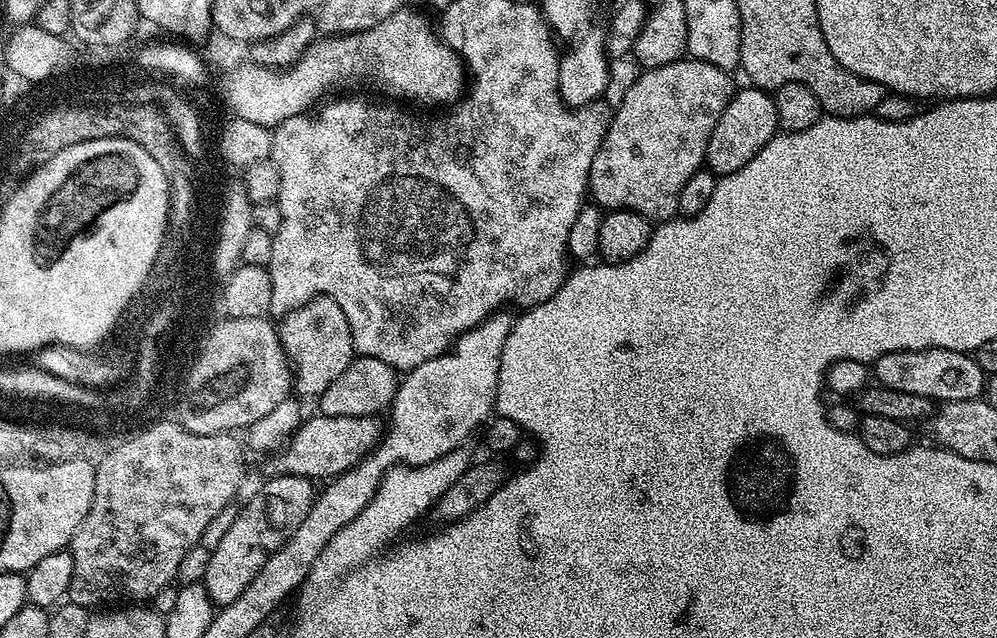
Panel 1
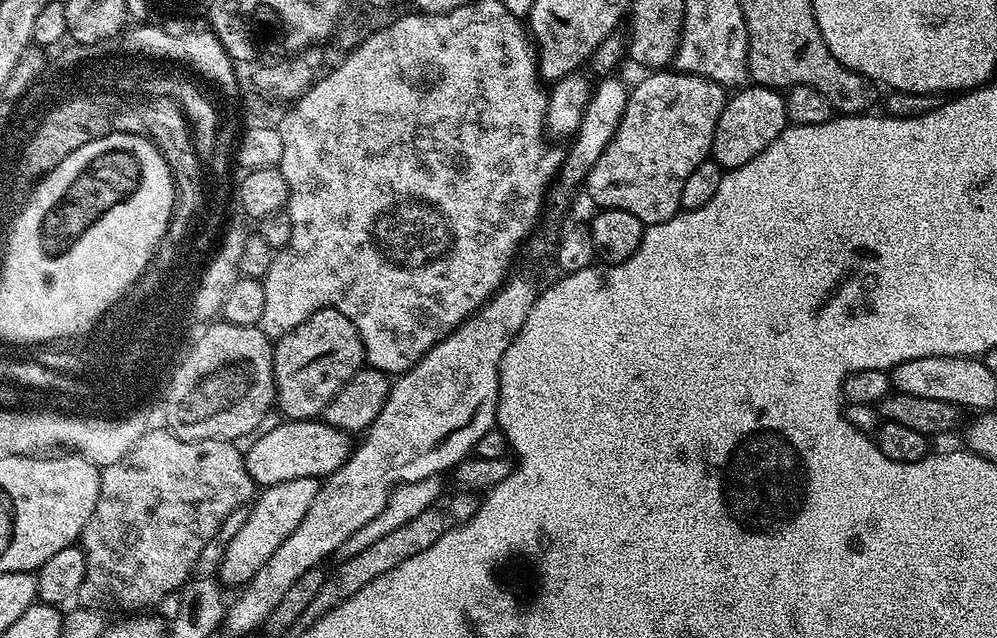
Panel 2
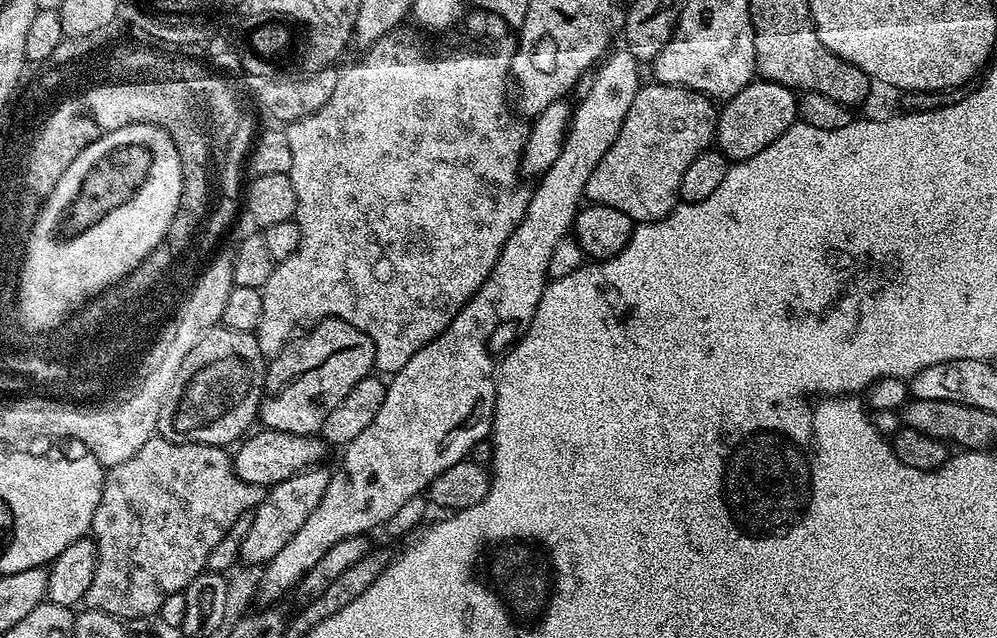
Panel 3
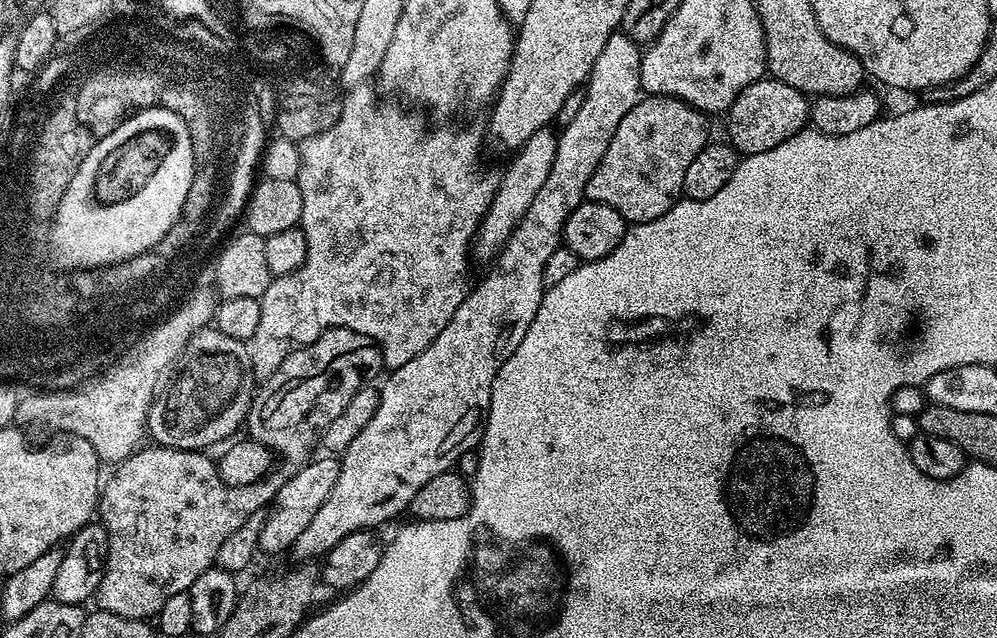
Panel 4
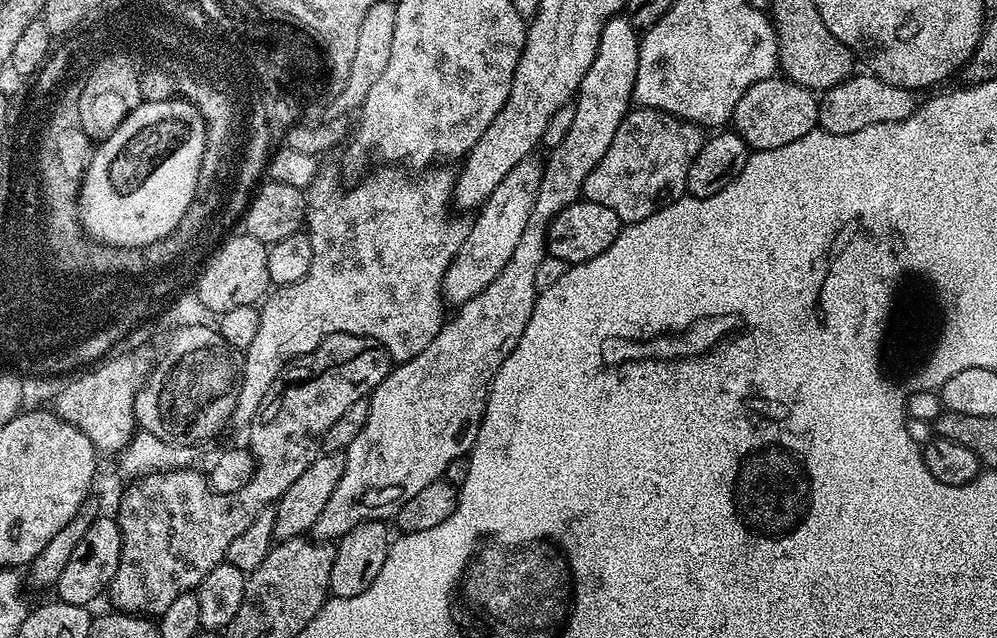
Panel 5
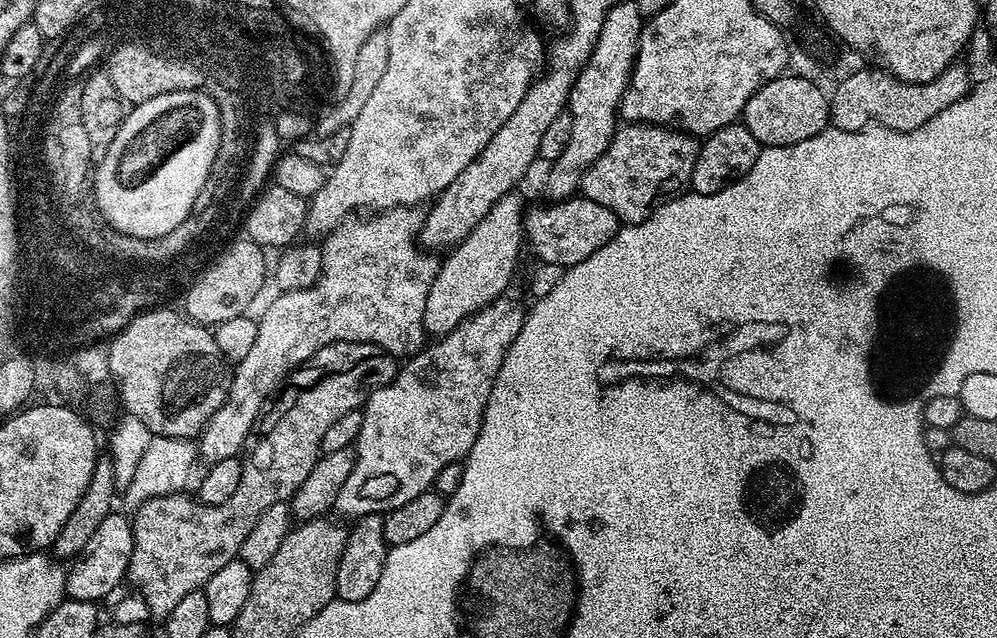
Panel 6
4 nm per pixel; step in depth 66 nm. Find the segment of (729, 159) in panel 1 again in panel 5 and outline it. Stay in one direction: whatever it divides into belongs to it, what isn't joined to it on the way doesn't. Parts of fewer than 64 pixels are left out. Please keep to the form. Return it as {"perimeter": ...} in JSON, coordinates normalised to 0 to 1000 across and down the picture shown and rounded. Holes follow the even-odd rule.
{"perimeter":[[[775,122],[752,135],[752,141],[740,154],[733,193],[751,234],[759,238],[776,235],[780,229],[792,229],[792,223],[800,223],[800,216],[819,205],[821,171],[819,146],[813,138],[800,135],[789,122]]]}

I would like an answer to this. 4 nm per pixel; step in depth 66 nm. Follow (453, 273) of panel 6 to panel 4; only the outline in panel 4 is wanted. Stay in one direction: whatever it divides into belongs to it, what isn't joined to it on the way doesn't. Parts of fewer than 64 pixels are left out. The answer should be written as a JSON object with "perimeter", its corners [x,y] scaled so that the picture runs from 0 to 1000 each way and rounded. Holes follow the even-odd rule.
{"perimeter":[[[553,199],[540,204],[540,210],[532,210],[532,216],[517,240],[518,245],[510,257],[506,276],[501,277],[497,290],[497,303],[487,329],[485,345],[481,350],[481,359],[477,364],[475,378],[475,401],[486,411],[492,409],[497,397],[505,389],[506,381],[512,373],[512,367],[520,354],[524,335],[532,329],[532,317],[536,317],[536,304],[548,287],[548,277],[552,273],[552,260],[556,260],[556,241],[558,240],[559,208]]]}

